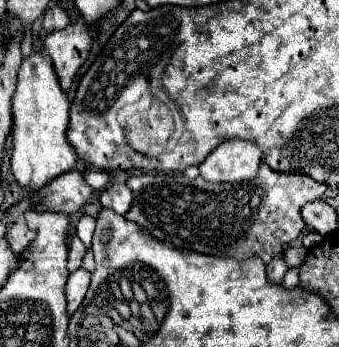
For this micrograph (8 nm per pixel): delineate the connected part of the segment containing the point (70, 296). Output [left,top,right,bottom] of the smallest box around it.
[65,267,91,313]

